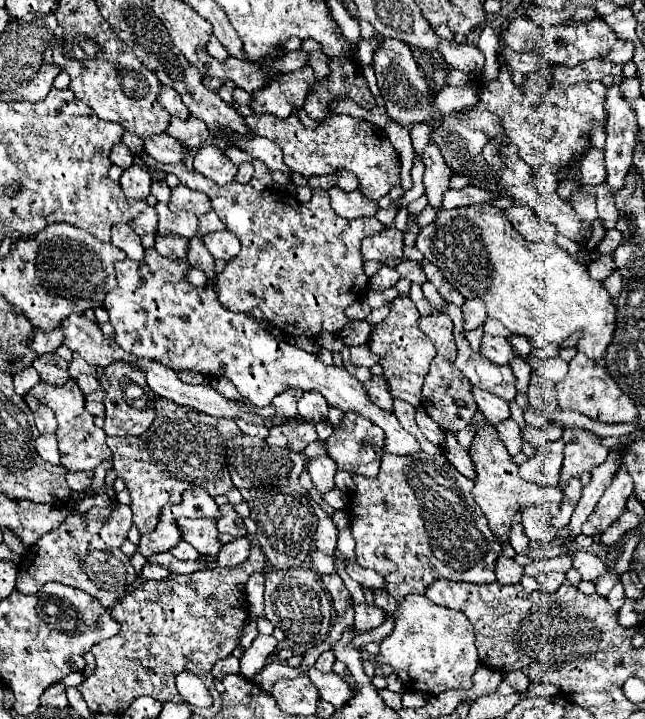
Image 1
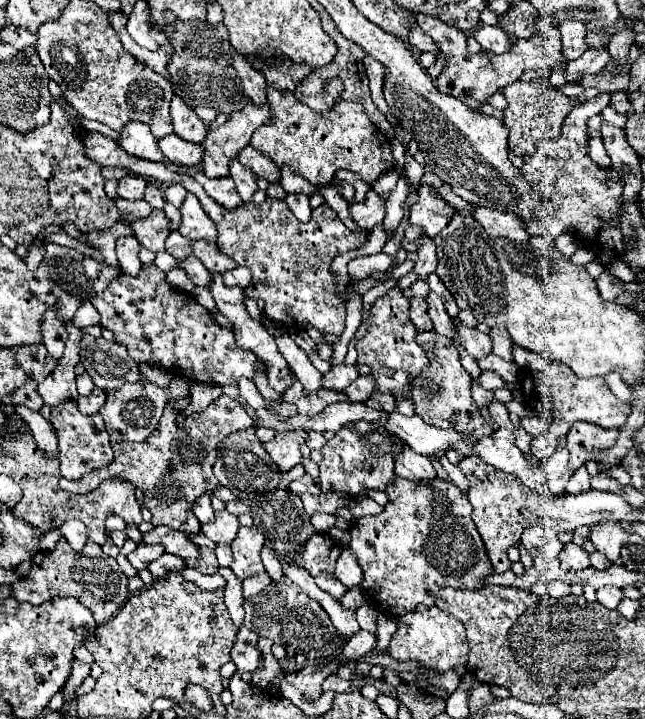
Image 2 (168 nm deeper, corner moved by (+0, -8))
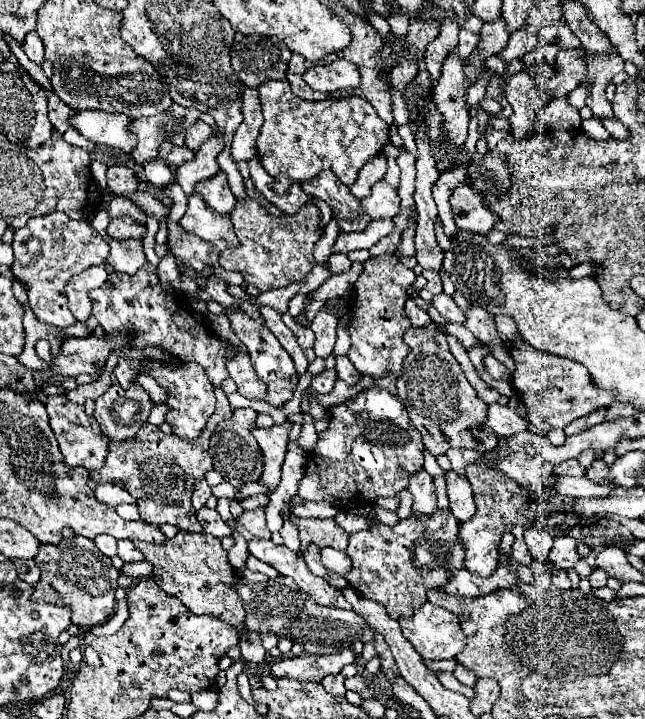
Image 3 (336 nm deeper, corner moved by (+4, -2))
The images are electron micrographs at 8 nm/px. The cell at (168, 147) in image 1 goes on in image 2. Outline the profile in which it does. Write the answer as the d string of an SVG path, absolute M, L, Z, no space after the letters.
M132 120L132 124L124 124L120 132L120 148L124 148L130 156L150 160L150 162L160 162L164 154L158 148L156 138L152 136L150 128L142 122Z

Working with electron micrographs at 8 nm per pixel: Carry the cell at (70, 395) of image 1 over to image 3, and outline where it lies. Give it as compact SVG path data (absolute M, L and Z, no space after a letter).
M64 394L60 396L48 396L46 402L46 410L50 416L50 426L52 432L58 440L60 452L64 456L64 464L66 466L82 466L86 470L98 470L104 466L106 454L108 454L108 436L102 432L102 426L96 422L94 416L86 416L84 406L76 406L74 402L70 402Z

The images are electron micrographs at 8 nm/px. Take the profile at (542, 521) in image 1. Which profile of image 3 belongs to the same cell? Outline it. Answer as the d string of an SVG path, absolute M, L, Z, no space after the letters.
M532 526L524 532L524 540L528 544L528 550L532 554L534 560L538 562L548 562L548 554L552 550L552 544L554 544L554 536L548 534L546 530L538 528L538 526Z

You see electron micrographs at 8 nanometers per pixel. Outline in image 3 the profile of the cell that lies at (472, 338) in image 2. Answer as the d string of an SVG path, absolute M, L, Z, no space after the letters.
M446 294L436 296L436 298L432 300L432 306L434 306L448 322L454 322L454 324L462 324L462 326L464 326L464 310L460 310L450 296L446 296Z

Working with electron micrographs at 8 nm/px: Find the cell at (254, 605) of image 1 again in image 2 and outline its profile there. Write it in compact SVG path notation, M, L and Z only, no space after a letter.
M264 545L261 550L261 559L266 573L274 582L279 582L283 577L283 572L276 552L271 547Z

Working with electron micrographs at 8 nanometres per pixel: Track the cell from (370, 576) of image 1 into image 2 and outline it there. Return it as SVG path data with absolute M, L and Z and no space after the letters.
M344 548L338 562L336 562L336 570L334 570L336 578L346 586L346 588L352 588L352 586L358 586L362 582L362 570L360 566L356 564L356 558L354 554Z

